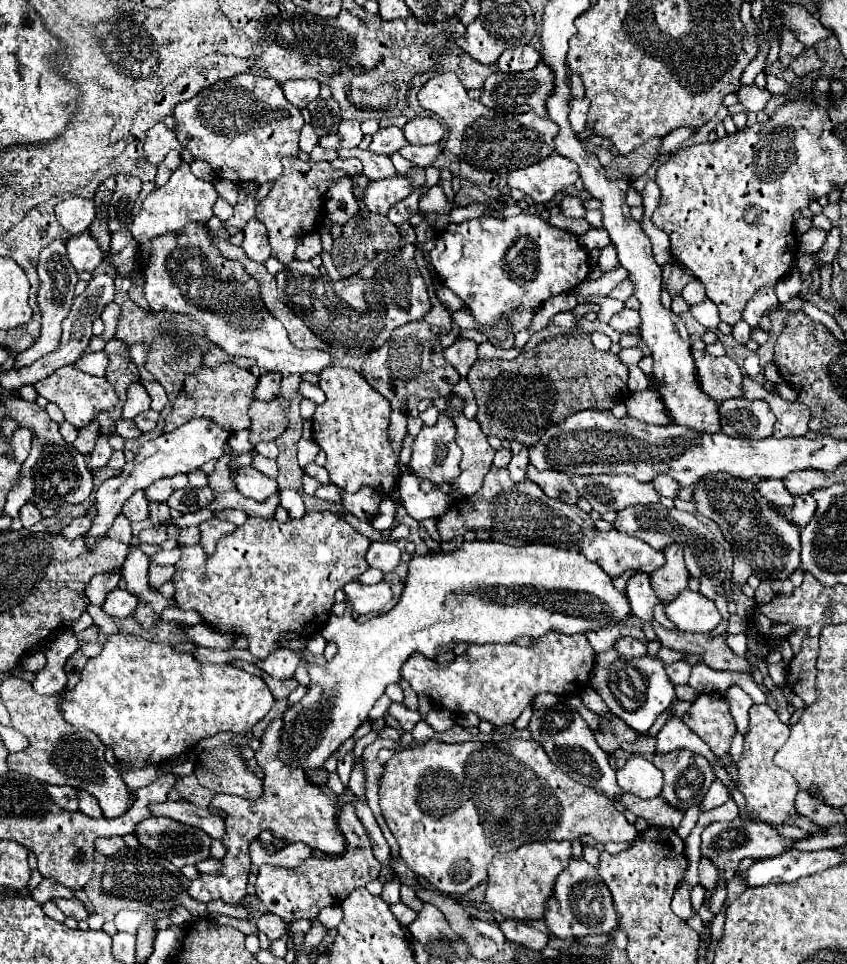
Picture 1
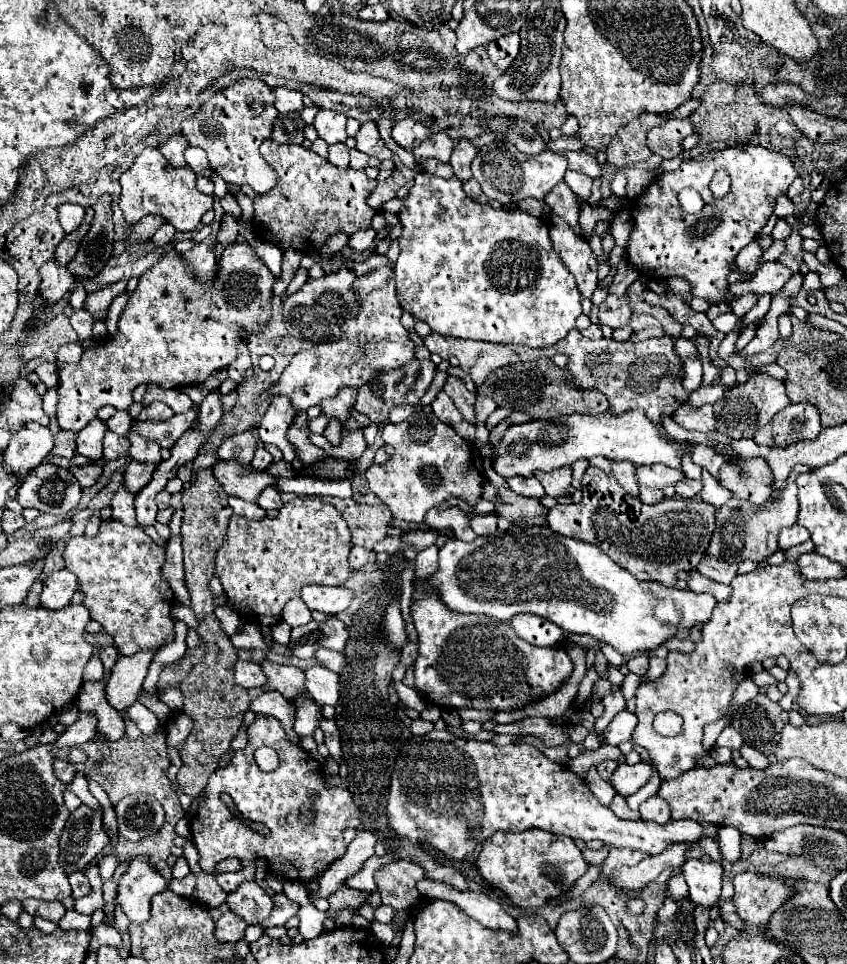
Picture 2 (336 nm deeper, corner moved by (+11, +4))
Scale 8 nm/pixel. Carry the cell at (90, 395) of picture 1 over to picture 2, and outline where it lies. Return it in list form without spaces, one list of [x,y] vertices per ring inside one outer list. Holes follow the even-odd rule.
[[[232,243],[224,249],[218,259],[216,279],[212,281],[198,281],[192,267],[180,253],[162,253],[158,263],[140,277],[136,291],[130,295],[120,315],[118,331],[112,337],[104,335],[102,339],[96,339],[96,347],[86,349],[78,363],[66,363],[58,369],[60,387],[56,421],[60,429],[74,433],[82,431],[104,405],[112,405],[118,411],[128,409],[132,405],[132,391],[142,383],[156,383],[162,389],[182,389],[186,385],[204,383],[212,371],[230,367],[230,363],[238,357],[238,341],[258,333],[272,319],[274,281],[276,277],[268,271],[260,257],[256,257],[256,251],[248,243]]]

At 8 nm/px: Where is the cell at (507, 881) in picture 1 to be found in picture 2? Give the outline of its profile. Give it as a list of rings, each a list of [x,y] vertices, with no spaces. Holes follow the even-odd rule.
[[[526,829],[522,833],[496,831],[482,843],[476,867],[490,885],[502,889],[522,909],[542,907],[544,901],[560,897],[588,871],[588,863],[572,837],[544,833],[542,829]]]

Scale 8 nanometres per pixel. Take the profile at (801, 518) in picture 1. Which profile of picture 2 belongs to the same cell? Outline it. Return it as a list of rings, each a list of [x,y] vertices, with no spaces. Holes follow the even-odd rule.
[[[794,525],[794,527],[788,527],[780,533],[780,549],[790,549],[790,547],[796,547],[804,541],[810,539],[810,533],[800,527],[800,525]]]

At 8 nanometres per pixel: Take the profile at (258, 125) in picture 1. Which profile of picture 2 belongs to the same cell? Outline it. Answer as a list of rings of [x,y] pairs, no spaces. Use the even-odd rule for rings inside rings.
[[[242,79],[242,81],[234,83],[232,87],[226,87],[226,89],[218,91],[196,115],[186,119],[182,123],[182,133],[184,133],[184,137],[188,139],[188,143],[192,147],[200,147],[200,149],[206,151],[212,171],[222,175],[222,179],[226,183],[250,185],[256,195],[266,195],[272,187],[278,185],[278,177],[276,177],[276,171],[262,159],[258,147],[260,147],[262,141],[266,141],[270,137],[272,121],[278,117],[274,101],[274,89],[268,87],[264,81],[260,81],[260,79]]]

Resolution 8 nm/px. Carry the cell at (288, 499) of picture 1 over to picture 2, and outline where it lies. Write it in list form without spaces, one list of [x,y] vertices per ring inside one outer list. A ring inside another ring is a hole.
[[[276,487],[272,489],[264,489],[256,501],[262,509],[280,509],[282,501],[280,501],[280,491]]]

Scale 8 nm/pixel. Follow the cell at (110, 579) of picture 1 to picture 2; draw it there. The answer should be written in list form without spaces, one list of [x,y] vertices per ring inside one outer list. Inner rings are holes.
[[[68,569],[54,571],[42,581],[42,585],[40,605],[46,609],[60,609],[68,605],[72,593],[76,591],[76,575],[72,575]]]

